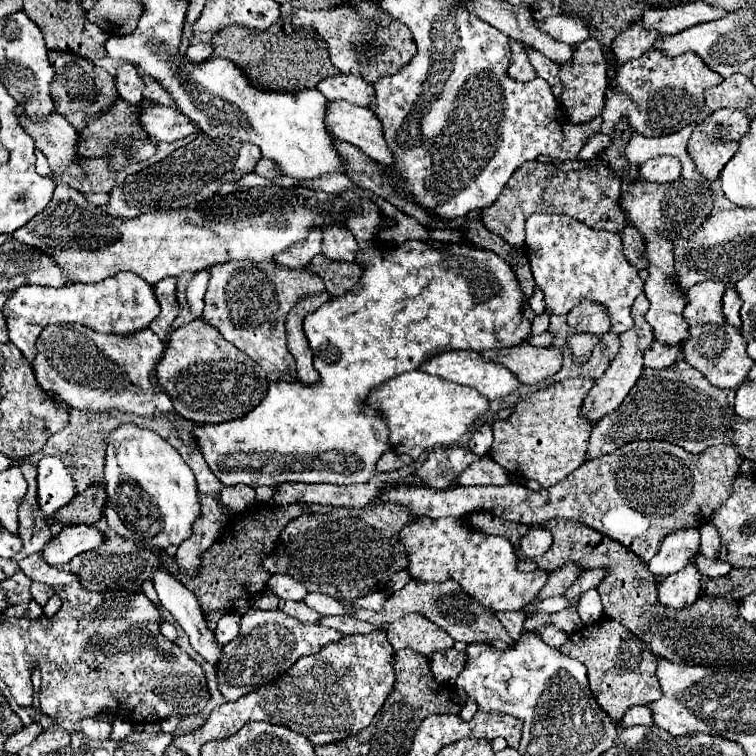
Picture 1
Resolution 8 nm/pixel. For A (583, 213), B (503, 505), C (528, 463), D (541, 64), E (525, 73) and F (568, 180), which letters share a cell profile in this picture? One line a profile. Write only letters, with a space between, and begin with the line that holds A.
A F
B
C
D
E

